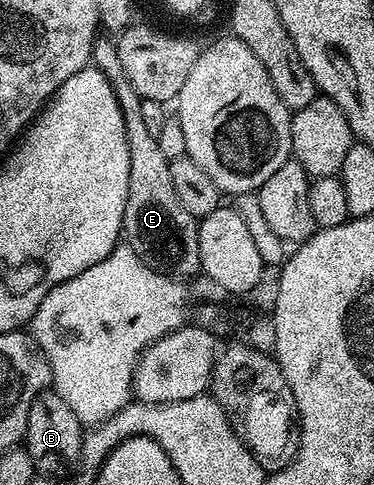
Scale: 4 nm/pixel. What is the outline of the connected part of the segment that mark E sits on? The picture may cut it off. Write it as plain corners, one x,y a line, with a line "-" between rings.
96,36
91,52
94,68
109,79
125,119
127,142
129,143
129,191
125,199
123,232
126,244
148,265
152,265
168,275
178,275
188,279
200,272
199,263
199,221
177,199
177,190
173,188
173,178
169,175
170,161
161,151
161,143
156,133
149,131
145,119
141,116
143,98
129,83
129,75
121,67
119,46
110,36

